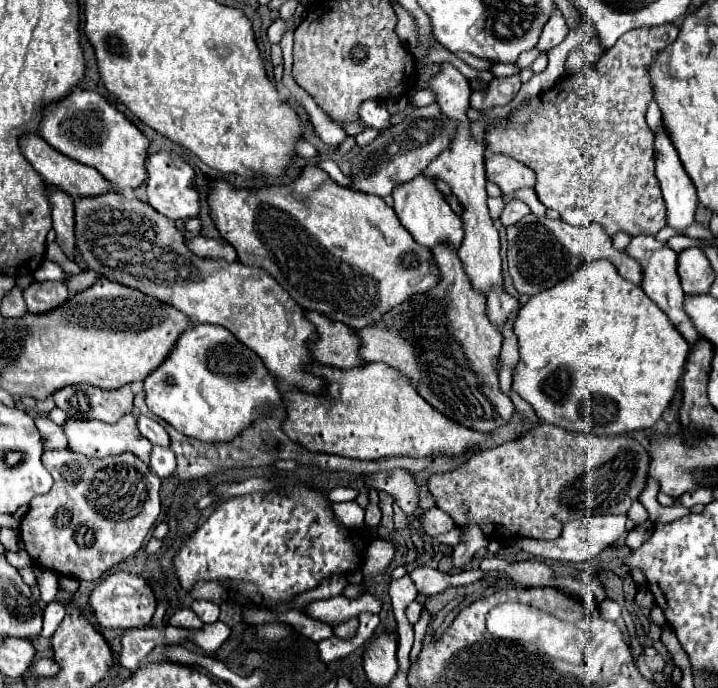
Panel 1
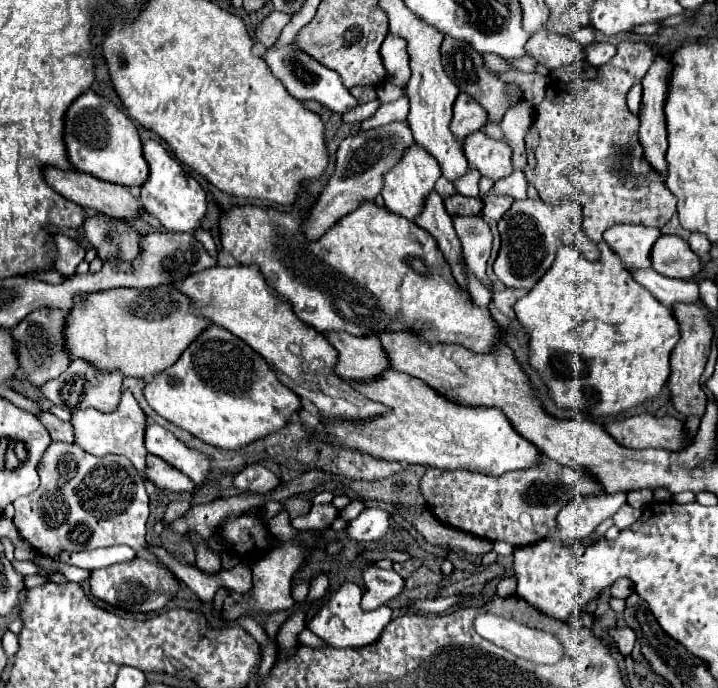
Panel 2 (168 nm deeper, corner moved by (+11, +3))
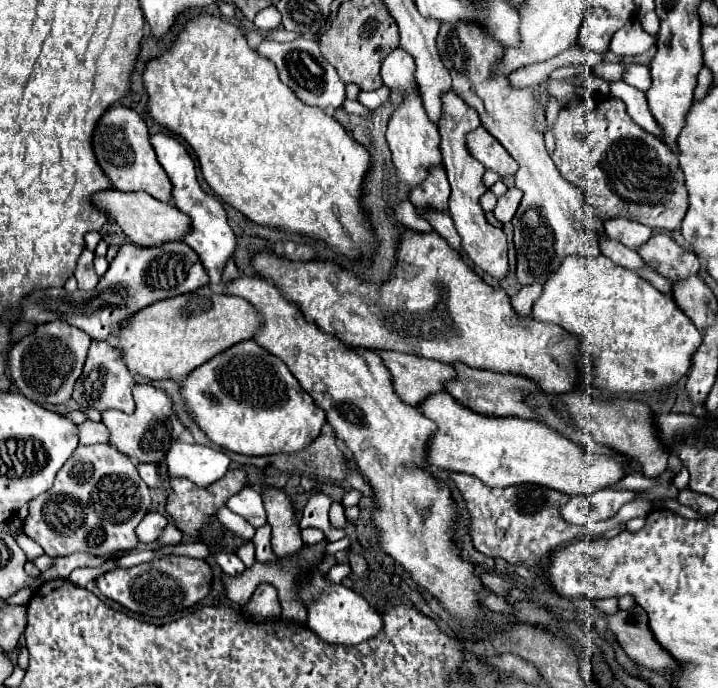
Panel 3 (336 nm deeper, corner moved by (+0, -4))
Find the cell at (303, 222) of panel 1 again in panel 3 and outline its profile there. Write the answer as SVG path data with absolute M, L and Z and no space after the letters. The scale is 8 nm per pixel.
M405 229L403 241L397 247L397 265L393 269L393 277L383 285L363 283L351 271L345 271L331 261L291 263L275 253L257 255L253 259L253 267L261 277L271 279L291 303L299 305L305 317L315 321L323 333L335 335L349 347L413 353L441 363L463 363L471 369L523 375L535 381L535 385L539 385L539 389L545 393L567 393L575 389L577 371L573 357L579 355L579 337L571 335L559 325L541 323L529 315L523 317L515 313L509 295L501 287L491 287L479 275L475 275L463 257L435 231L415 233Z

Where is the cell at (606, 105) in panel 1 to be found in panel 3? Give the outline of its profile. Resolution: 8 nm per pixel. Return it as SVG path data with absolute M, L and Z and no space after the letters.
M586 91L589 101L581 105L573 102L571 107L561 105L561 113L553 125L557 143L553 161L557 171L565 181L583 191L585 201L599 205L601 221L623 215L651 229L677 229L687 211L687 189L675 151L665 141L641 129L627 115L621 99Z

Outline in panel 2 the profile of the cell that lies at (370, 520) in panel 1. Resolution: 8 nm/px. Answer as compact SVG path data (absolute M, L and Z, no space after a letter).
M352 500L352 502L340 512L340 518L344 518L346 522L350 522L350 520L354 520L364 508L366 508L364 502L360 502L360 500Z

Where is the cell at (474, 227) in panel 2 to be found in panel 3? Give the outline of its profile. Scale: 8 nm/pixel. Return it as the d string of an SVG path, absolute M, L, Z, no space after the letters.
M449 91L443 97L443 115L439 119L439 133L441 133L441 153L443 153L443 165L451 183L451 197L449 197L449 215L457 227L457 233L461 235L461 245L465 253L471 257L471 261L481 267L485 273L489 273L495 281L505 279L509 271L509 259L507 259L507 239L505 233L493 225L487 223L485 211L479 205L481 195L487 191L483 185L483 173L485 167L471 157L471 153L465 147L465 135L479 127L479 115L473 107L469 107L457 93Z

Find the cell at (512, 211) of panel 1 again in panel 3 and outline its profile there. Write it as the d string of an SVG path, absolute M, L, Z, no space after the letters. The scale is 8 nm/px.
M511 187L511 189L507 189L505 195L501 195L497 199L497 207L493 213L501 223L509 223L515 215L519 203L521 203L521 191L517 187Z

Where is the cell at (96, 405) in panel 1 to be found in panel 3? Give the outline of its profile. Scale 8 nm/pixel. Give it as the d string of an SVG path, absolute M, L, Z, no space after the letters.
M93 339L87 363L83 367L79 383L75 385L73 401L77 401L83 409L89 409L89 407L99 409L99 411L119 409L123 413L133 413L135 411L135 401L133 401L133 393L131 393L133 385L135 385L135 379L123 361L123 351L115 345L111 345L109 341Z

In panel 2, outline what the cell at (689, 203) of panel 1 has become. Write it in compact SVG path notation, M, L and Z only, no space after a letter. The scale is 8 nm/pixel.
M658 56L648 76L644 76L644 96L640 106L640 144L644 148L644 158L648 164L660 174L666 176L666 120L664 120L664 98L668 92L668 76L670 76L670 60L666 56Z

